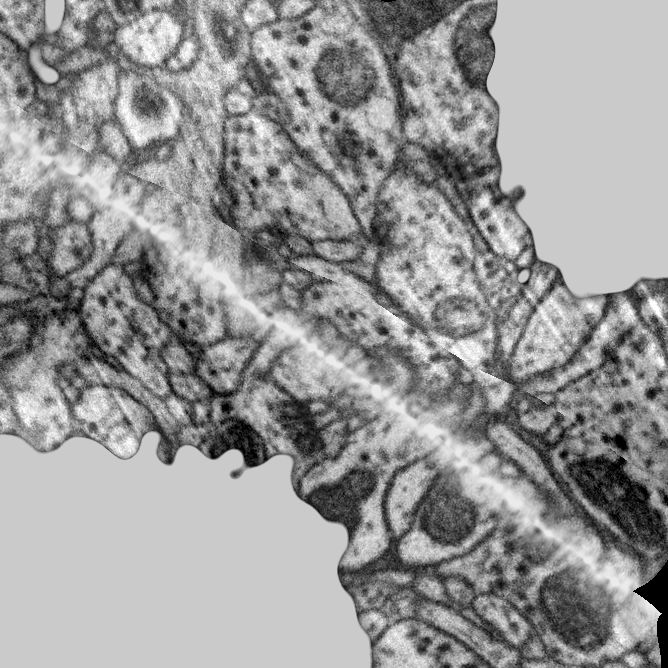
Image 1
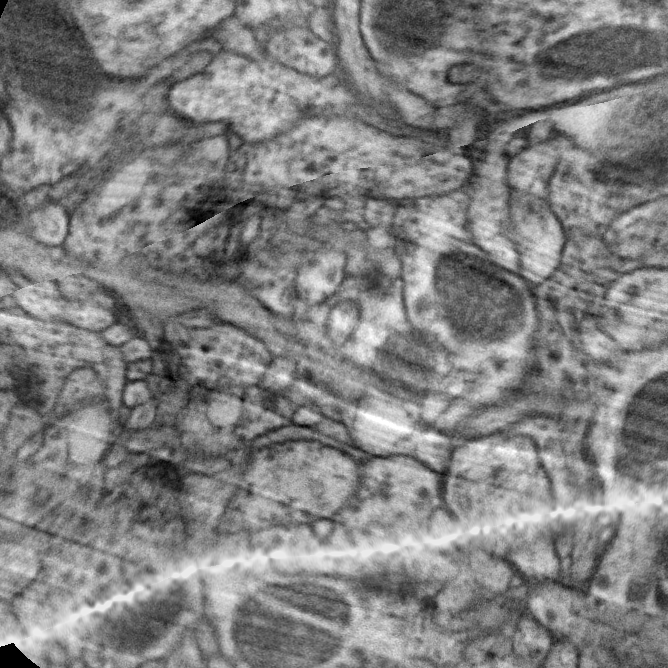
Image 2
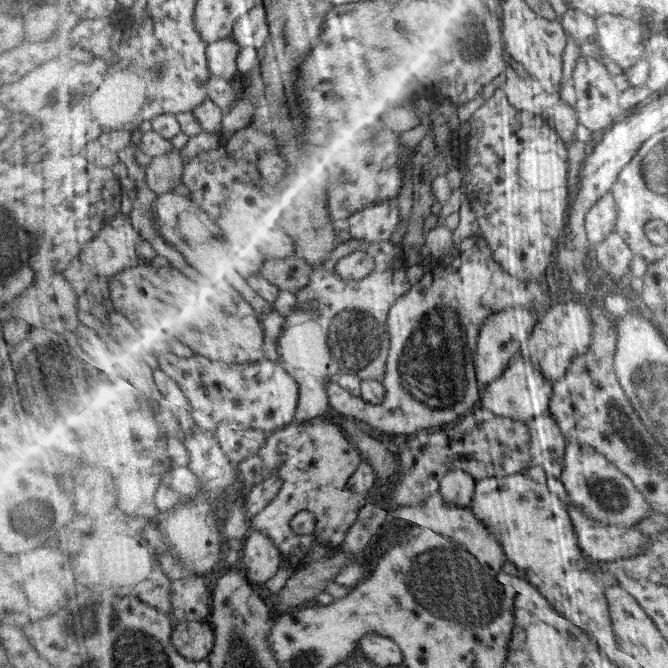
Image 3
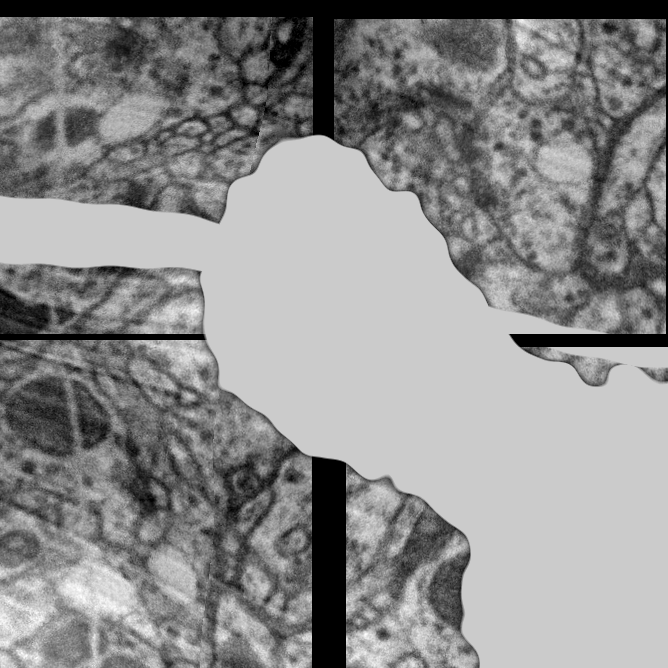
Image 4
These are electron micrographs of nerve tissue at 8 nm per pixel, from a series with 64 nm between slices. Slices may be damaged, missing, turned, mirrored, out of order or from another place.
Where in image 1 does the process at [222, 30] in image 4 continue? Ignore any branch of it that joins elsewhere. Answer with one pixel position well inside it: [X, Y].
[150, 42]

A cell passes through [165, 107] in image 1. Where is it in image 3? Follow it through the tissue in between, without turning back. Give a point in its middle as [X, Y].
[223, 56]

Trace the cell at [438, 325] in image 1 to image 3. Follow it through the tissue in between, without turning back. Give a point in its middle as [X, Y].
[539, 46]

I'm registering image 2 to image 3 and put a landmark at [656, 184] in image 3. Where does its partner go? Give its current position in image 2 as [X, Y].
[411, 53]

